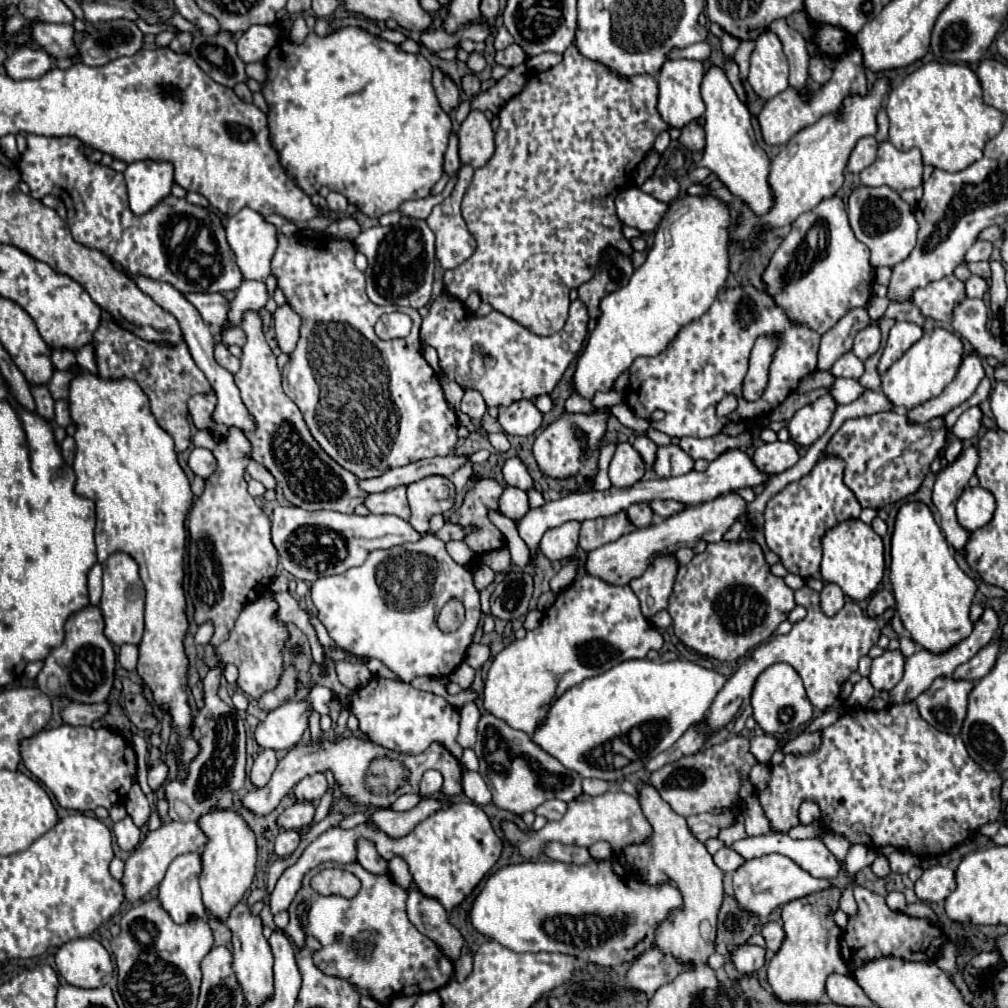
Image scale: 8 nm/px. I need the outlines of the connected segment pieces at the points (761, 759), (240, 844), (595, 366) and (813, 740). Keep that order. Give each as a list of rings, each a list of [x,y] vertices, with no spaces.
[[[772,735],[750,737],[750,753],[758,759],[758,763],[762,763],[762,765],[770,763],[770,757],[774,751],[776,751],[776,737],[772,737]]]
[[[210,811],[198,819],[198,825],[210,837],[202,851],[202,873],[200,873],[204,907],[214,919],[226,921],[230,911],[240,903],[240,899],[250,889],[254,879],[256,871],[254,833],[248,829],[246,821],[234,811]]]
[[[684,195],[670,203],[670,211],[658,225],[656,239],[648,251],[646,263],[634,271],[626,287],[608,293],[600,303],[602,313],[598,317],[598,325],[590,333],[590,339],[586,341],[574,373],[574,389],[582,397],[592,399],[596,391],[610,391],[618,375],[626,371],[636,357],[658,355],[676,337],[680,327],[698,319],[710,309],[730,273],[730,259],[728,259],[728,247],[732,241],[730,229],[732,229],[730,209],[724,201],[720,201],[714,195],[704,197]]]
[[[802,733],[798,739],[786,743],[784,753],[812,753],[820,745],[820,733]]]

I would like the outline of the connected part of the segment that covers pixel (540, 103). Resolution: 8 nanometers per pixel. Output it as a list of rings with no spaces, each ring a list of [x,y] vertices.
[[[574,45],[564,51],[562,63],[558,63],[556,67],[552,67],[548,71],[530,75],[526,87],[518,95],[514,95],[502,107],[502,111],[498,113],[500,115],[500,127],[494,133],[494,143],[496,143],[494,157],[484,167],[474,171],[474,179],[472,179],[472,183],[466,189],[466,195],[462,199],[462,215],[464,215],[464,221],[468,225],[468,231],[478,241],[478,247],[476,247],[476,251],[470,259],[466,259],[456,269],[448,269],[444,273],[444,293],[456,297],[460,301],[466,301],[470,293],[478,293],[484,303],[490,303],[496,311],[516,319],[518,323],[522,323],[524,327],[528,327],[536,335],[554,335],[554,333],[558,333],[564,327],[566,317],[568,317],[570,289],[578,289],[582,283],[592,279],[592,275],[596,273],[596,265],[602,257],[602,251],[606,247],[616,247],[620,253],[624,253],[628,257],[634,253],[630,241],[624,239],[624,235],[622,235],[622,223],[616,217],[614,199],[616,199],[620,189],[634,183],[632,179],[634,179],[636,167],[644,161],[648,151],[654,147],[656,135],[662,129],[668,127],[656,111],[656,101],[658,101],[658,83],[656,83],[654,77],[636,75],[636,77],[626,79],[626,77],[612,75],[612,71],[608,71],[604,65],[582,57]]]

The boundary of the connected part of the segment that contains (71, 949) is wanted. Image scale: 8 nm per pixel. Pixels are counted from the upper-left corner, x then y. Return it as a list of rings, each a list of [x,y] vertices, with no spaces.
[[[74,939],[56,953],[58,973],[74,987],[98,989],[110,983],[114,965],[108,951],[96,939]]]

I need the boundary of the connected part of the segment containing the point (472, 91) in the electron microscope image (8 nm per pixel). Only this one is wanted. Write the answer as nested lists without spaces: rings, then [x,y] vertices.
[[[466,75],[466,77],[462,79],[462,89],[464,89],[464,93],[466,93],[468,97],[478,95],[478,93],[480,93],[480,81],[478,81],[478,77],[476,77],[476,75]]]

